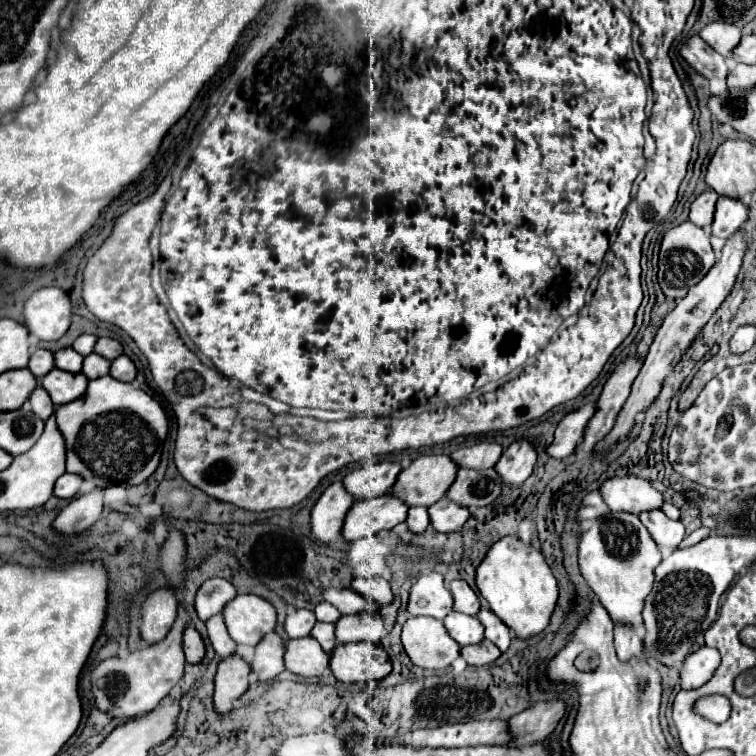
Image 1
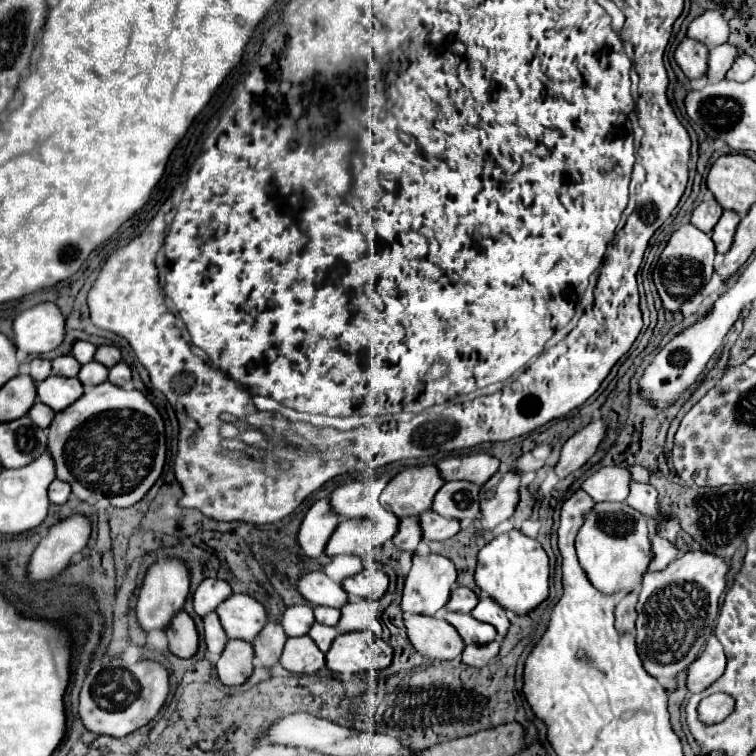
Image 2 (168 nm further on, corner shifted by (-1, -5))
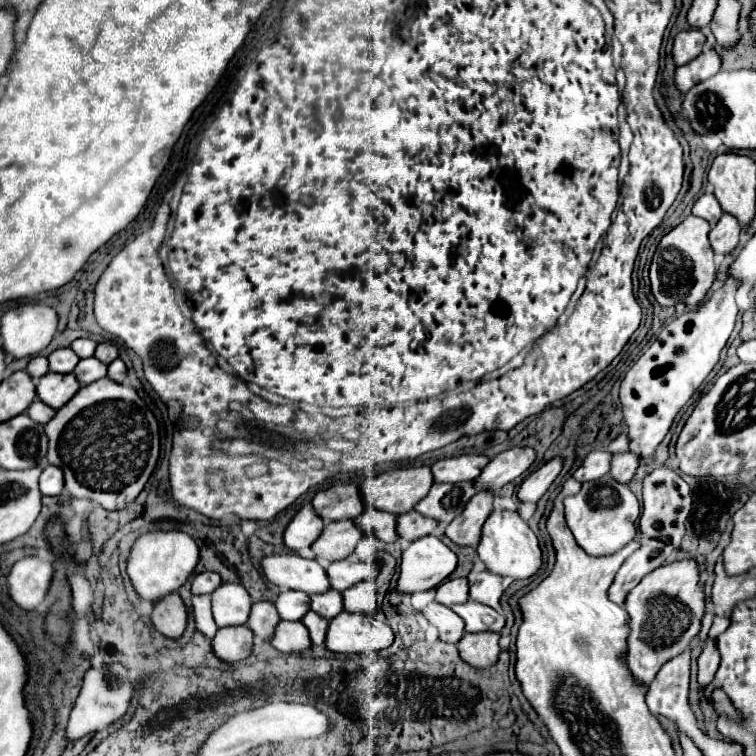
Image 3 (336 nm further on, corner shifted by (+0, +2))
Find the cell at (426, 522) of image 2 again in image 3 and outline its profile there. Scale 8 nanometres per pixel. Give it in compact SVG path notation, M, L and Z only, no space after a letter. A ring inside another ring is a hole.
M418 511L404 513L404 515L398 517L398 533L400 533L400 537L406 539L406 541L416 541L416 539L420 539L420 537L432 535L436 527L438 527L438 521L436 521L436 519L424 517L424 515L418 513Z

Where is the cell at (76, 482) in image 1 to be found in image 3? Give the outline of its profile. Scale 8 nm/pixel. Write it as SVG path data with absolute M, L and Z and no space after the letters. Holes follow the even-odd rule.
M48 465L40 475L40 491L42 495L60 495L64 489L64 475L60 467Z

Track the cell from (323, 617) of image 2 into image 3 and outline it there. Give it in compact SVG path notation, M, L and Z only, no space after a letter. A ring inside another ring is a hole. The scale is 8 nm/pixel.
M328 591L328 593L320 593L320 595L312 595L312 611L316 611L318 615L326 617L328 621L334 619L336 615L340 615L344 611L342 605L342 597L338 591Z

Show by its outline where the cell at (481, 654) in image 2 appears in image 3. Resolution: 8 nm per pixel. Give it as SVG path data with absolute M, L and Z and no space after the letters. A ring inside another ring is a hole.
M486 631L486 633L464 633L464 637L458 643L460 657L470 663L472 667L488 667L494 665L500 653L498 647L498 633Z

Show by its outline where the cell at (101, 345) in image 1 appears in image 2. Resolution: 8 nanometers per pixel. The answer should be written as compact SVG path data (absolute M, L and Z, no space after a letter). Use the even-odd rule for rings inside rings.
M99 346L95 352L95 360L107 368L115 366L121 360L121 350L115 346Z

